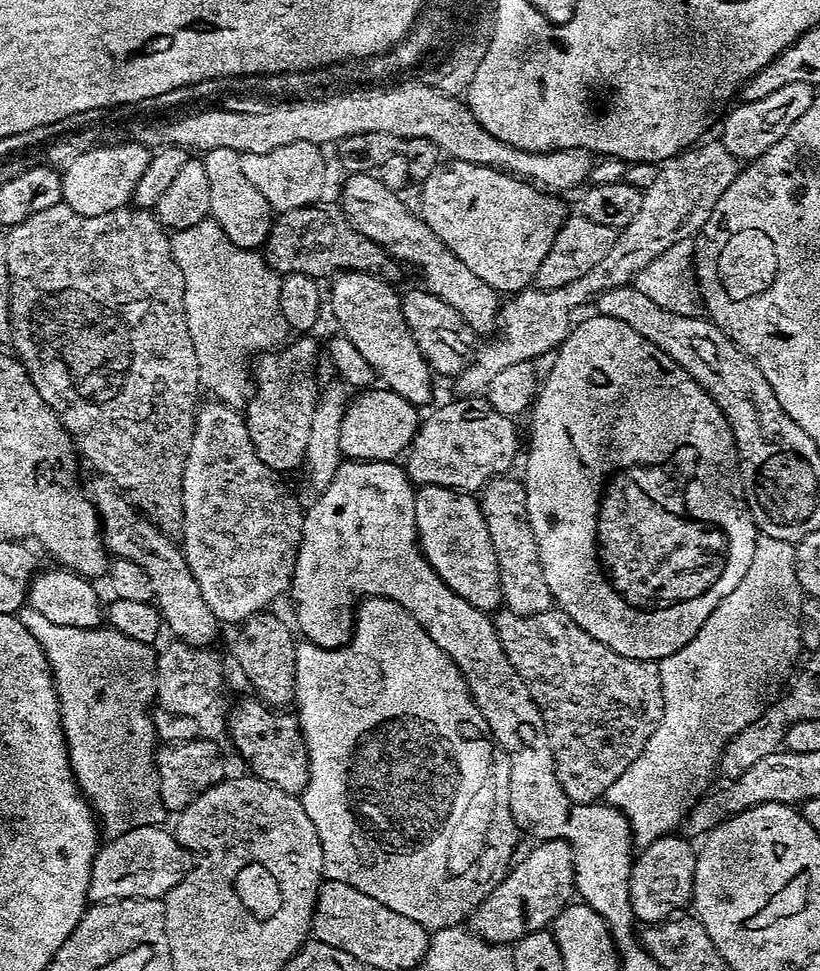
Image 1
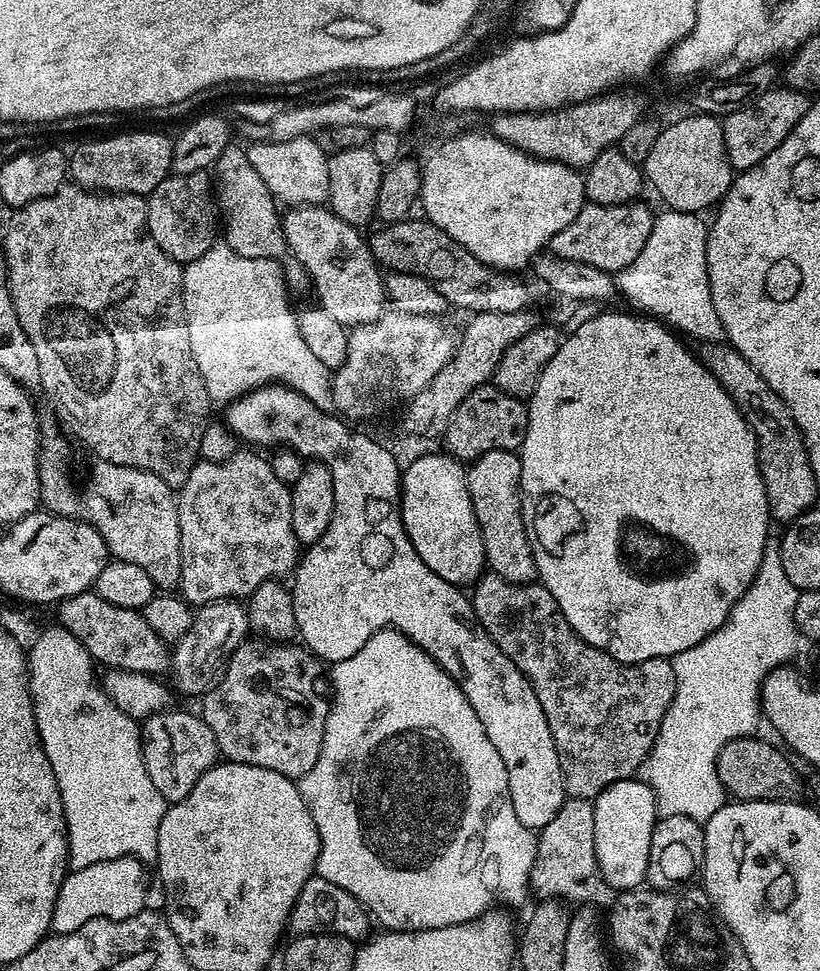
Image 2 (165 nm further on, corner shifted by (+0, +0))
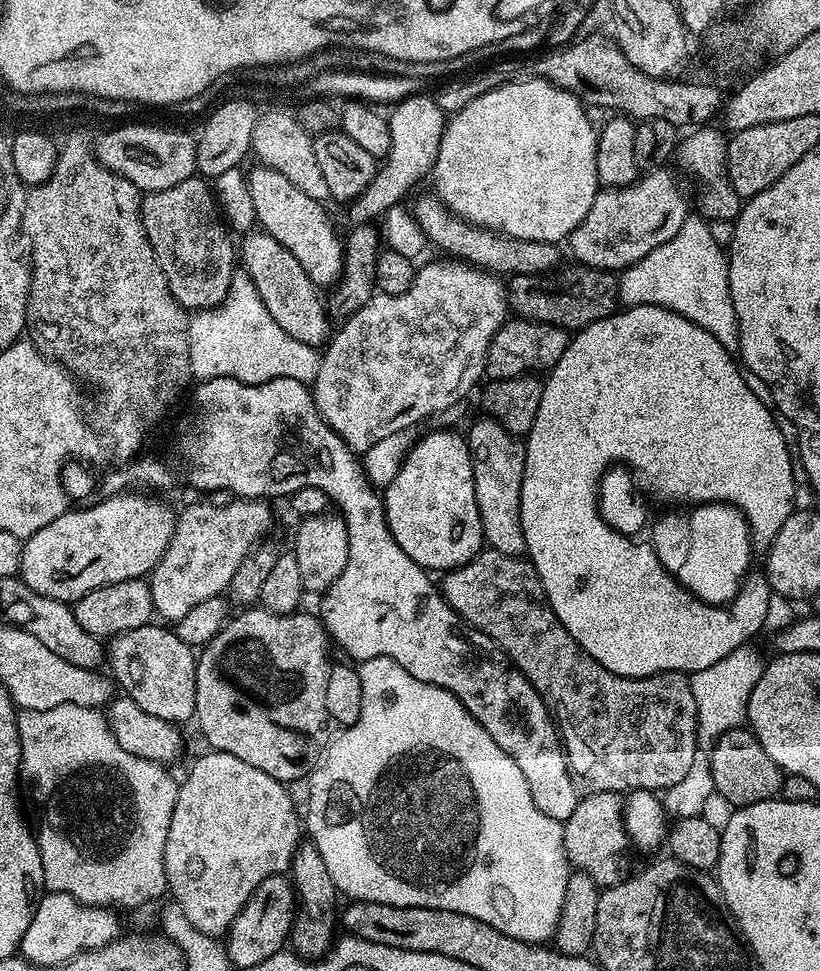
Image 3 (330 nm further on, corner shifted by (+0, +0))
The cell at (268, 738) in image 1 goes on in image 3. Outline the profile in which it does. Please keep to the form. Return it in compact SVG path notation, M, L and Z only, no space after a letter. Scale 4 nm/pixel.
M252 606L241 612L244 612L241 616L233 615L220 633L211 642L205 644L199 653L196 662L195 723L200 723L200 732L208 739L209 749L234 754L234 758L242 758L246 766L254 766L254 770L262 770L262 774L270 774L270 778L275 780L289 782L288 780L302 779L303 781L312 769L321 763L330 743L328 740L328 712L320 712L320 708L324 708L324 684L328 684L328 668L332 668L332 664L324 660L324 648L320 648L320 644L327 642L330 637L325 632L323 623L312 624L312 614L304 610L297 610L290 614L274 614L267 612L262 607Z

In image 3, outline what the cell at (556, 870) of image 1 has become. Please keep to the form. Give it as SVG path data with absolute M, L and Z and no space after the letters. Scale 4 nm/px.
M589 792L581 795L574 806L574 814L570 814L563 821L564 826L564 851L568 853L568 863L577 872L590 874L594 878L596 887L603 890L613 888L627 880L630 875L628 867L632 864L633 845L624 828L624 800L618 792Z

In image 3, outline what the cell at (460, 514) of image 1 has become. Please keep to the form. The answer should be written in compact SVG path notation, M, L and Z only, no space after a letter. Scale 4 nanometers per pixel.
M440 430L429 436L421 435L404 458L404 463L387 488L383 489L384 520L390 534L414 563L425 570L443 574L470 562L485 547L484 531L478 514L478 502L474 498L474 470L472 456L468 452L468 441L456 430Z

